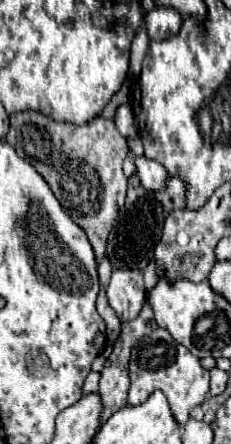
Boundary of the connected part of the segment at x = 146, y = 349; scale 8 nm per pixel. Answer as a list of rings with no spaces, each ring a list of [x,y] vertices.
[[[156,328],[152,334],[144,336],[134,344],[130,356],[130,392],[128,402],[132,406],[142,404],[154,390],[162,390],[170,402],[174,418],[184,426],[188,422],[188,414],[194,406],[202,404],[210,392],[210,374],[204,370],[196,356],[190,354],[182,344],[178,344],[166,328]]]

